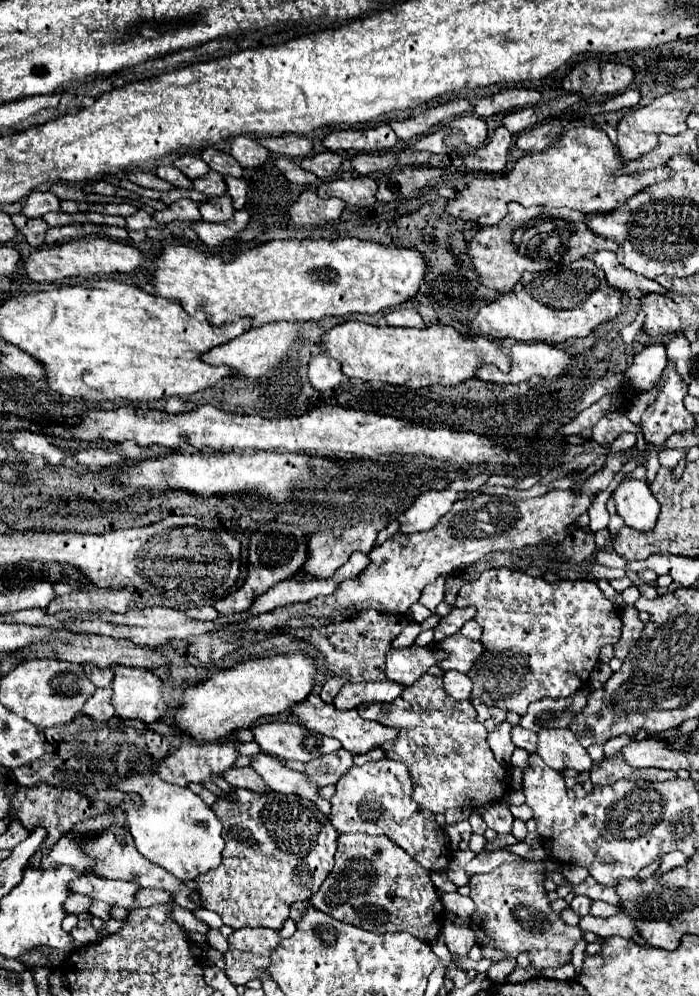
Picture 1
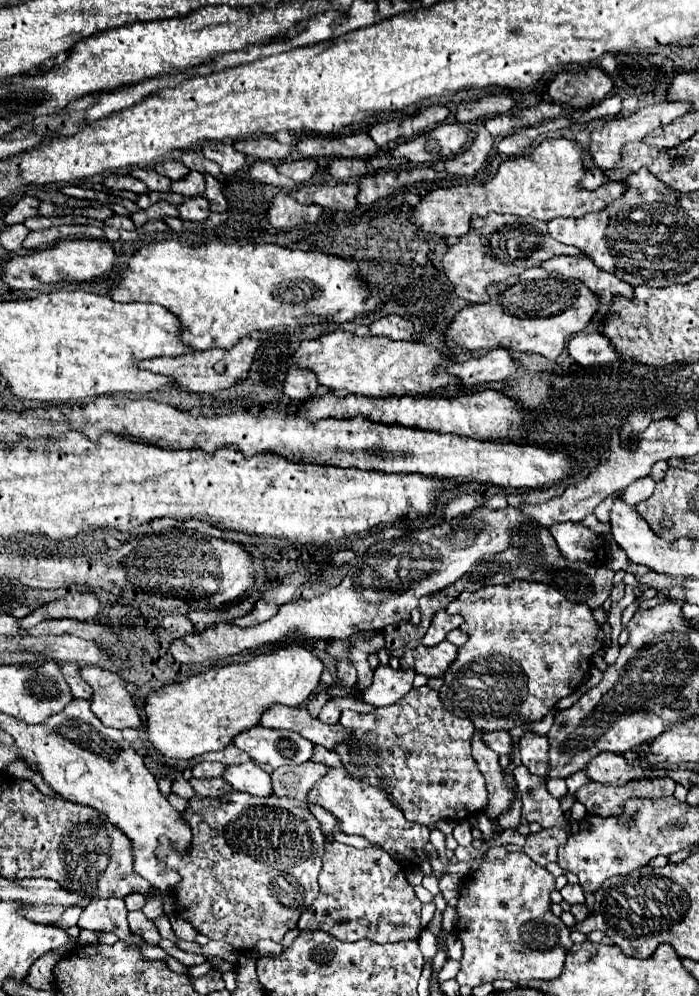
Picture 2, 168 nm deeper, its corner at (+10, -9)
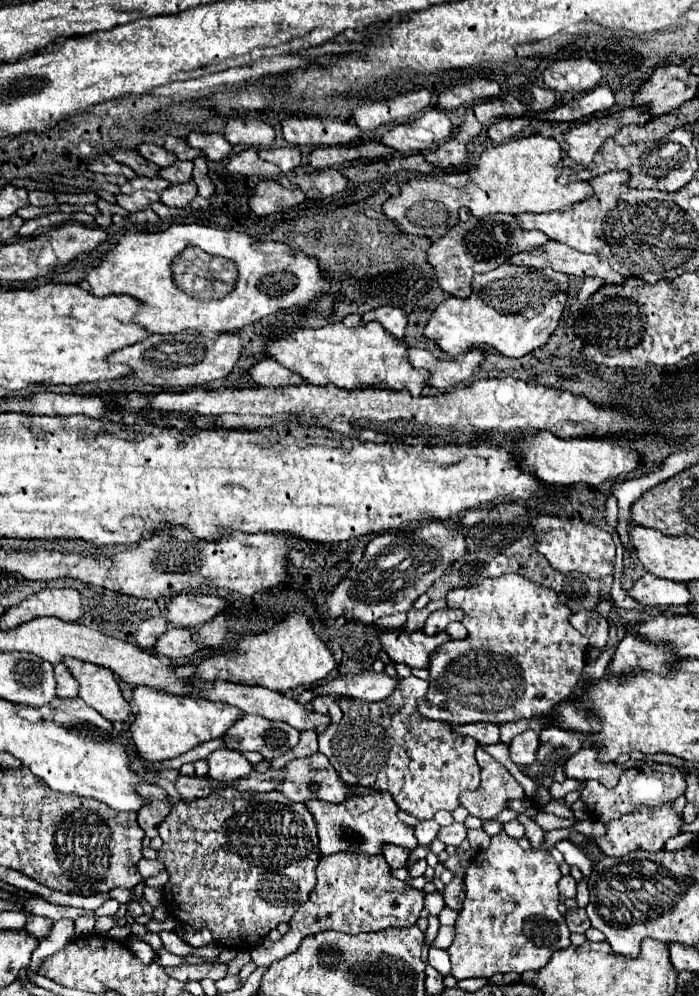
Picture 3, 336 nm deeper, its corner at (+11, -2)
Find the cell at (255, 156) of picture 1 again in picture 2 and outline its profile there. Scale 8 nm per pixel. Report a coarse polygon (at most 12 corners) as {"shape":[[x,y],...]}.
{"shape":[[205,142],[203,156],[225,176],[247,166],[245,154],[231,144]]}

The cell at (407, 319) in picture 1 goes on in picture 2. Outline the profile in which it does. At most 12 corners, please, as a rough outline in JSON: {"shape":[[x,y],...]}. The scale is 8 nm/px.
{"shape":[[383,316],[371,334],[411,340],[413,324],[401,316]]}

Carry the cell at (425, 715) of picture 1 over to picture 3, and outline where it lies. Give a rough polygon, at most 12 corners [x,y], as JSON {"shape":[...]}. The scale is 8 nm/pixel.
{"shape":[[338,697],[318,751],[420,821],[480,785],[478,743],[398,701]]}

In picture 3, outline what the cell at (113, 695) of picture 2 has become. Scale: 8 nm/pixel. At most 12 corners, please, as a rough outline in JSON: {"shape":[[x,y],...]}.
{"shape":[[62,661],[78,681],[78,697],[108,721],[126,721],[114,673],[106,667]]}

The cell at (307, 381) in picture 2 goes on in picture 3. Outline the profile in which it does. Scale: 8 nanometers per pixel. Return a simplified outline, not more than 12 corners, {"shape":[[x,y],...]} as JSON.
{"shape":[[262,359],[248,375],[262,387],[306,383],[300,375],[280,367],[274,359]]}

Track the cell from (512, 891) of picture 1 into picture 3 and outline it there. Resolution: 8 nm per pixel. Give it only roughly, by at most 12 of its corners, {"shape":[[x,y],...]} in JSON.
{"shape":[[504,831],[464,873],[452,977],[570,945],[558,863]]}

